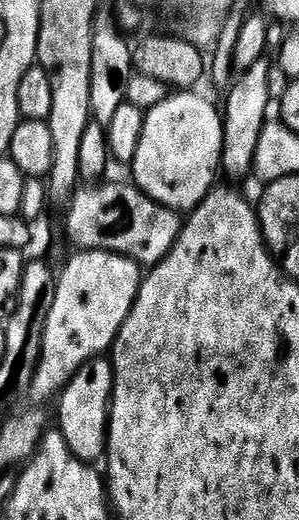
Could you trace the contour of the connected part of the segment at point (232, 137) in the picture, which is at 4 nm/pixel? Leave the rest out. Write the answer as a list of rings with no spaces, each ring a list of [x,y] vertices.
[[[266,56],[256,60],[255,65],[241,73],[223,105],[222,167],[223,173],[232,178],[242,178],[253,171],[256,148],[259,146],[260,134],[268,122],[268,108],[272,97],[268,90],[268,72],[273,61]]]

